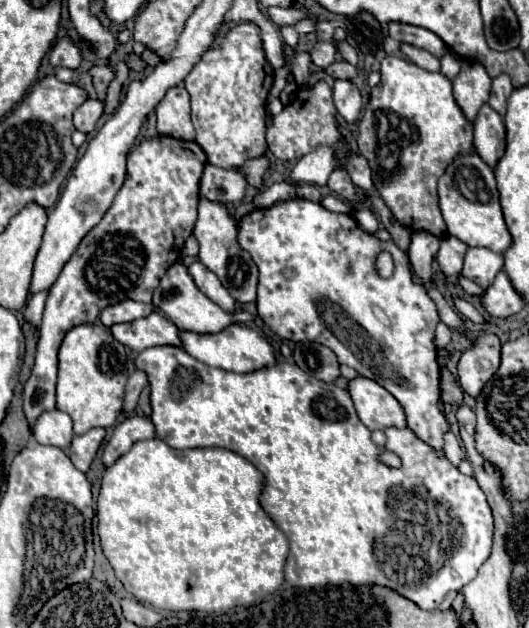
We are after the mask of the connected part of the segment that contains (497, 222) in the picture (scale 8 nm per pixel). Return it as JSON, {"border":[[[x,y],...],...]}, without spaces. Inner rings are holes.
{"border":[[[478,154],[458,156],[448,166],[446,174],[438,180],[438,196],[448,234],[460,238],[468,246],[486,246],[492,252],[500,254],[504,254],[510,248],[512,236],[502,216],[494,172],[488,164],[484,164],[484,160]]]}

